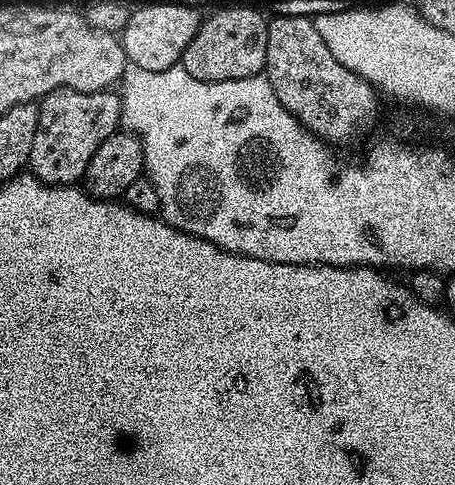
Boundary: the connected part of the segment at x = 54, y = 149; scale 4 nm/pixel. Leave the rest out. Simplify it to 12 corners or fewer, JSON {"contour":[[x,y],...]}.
{"contour":[[116,91],[39,101],[28,167],[76,185],[122,123]]}

